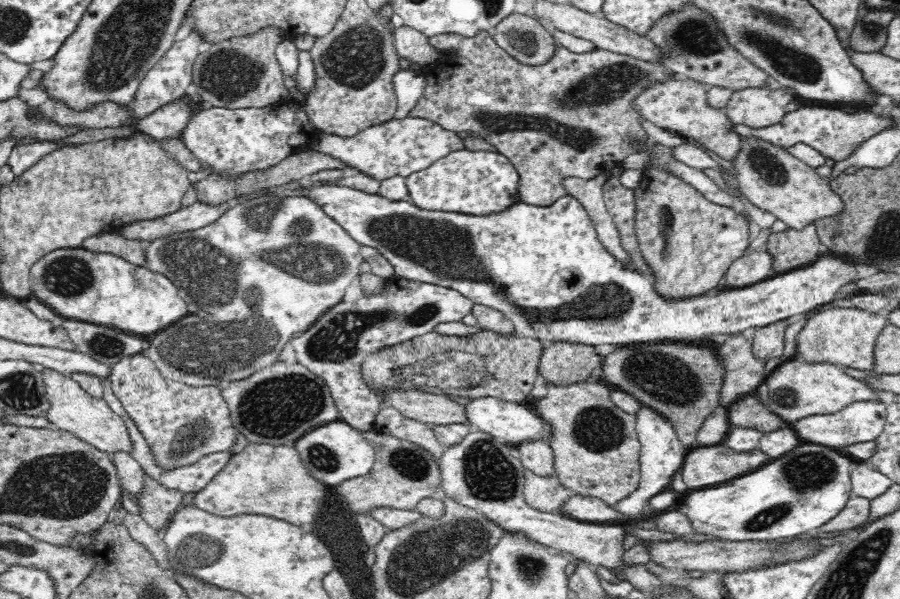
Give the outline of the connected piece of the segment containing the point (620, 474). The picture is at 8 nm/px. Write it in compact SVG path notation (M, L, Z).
M603 381L598 383L578 382L572 386L546 384L549 393L537 402L538 415L554 429L550 446L554 453L555 474L562 486L581 496L602 500L606 505L615 506L637 490L640 476L641 443L636 432L636 415L618 408L611 399L612 387Z

